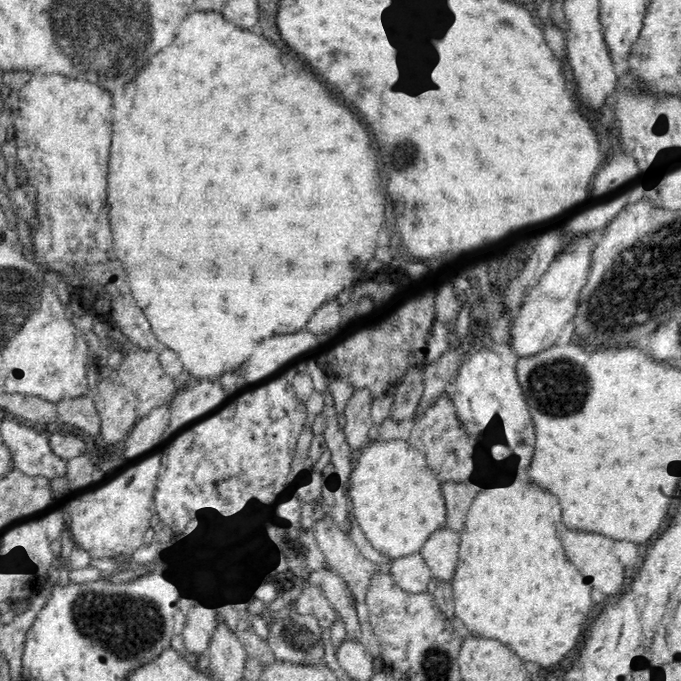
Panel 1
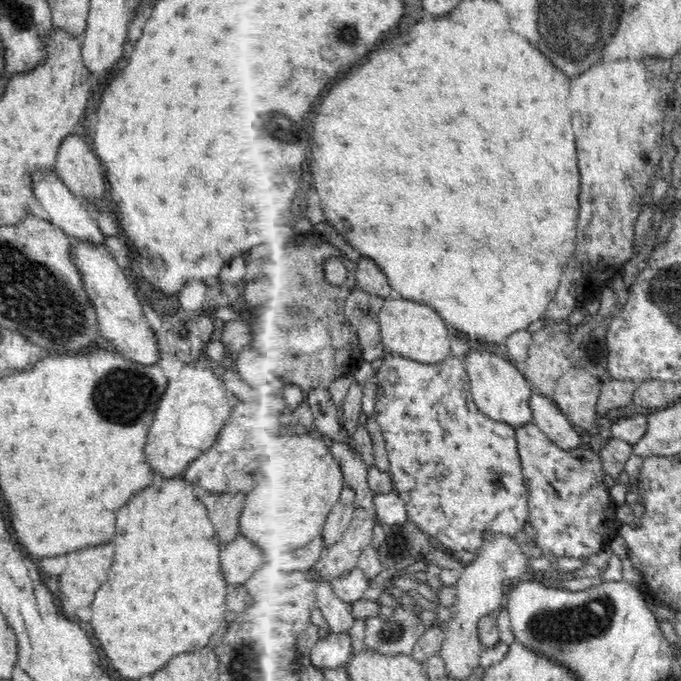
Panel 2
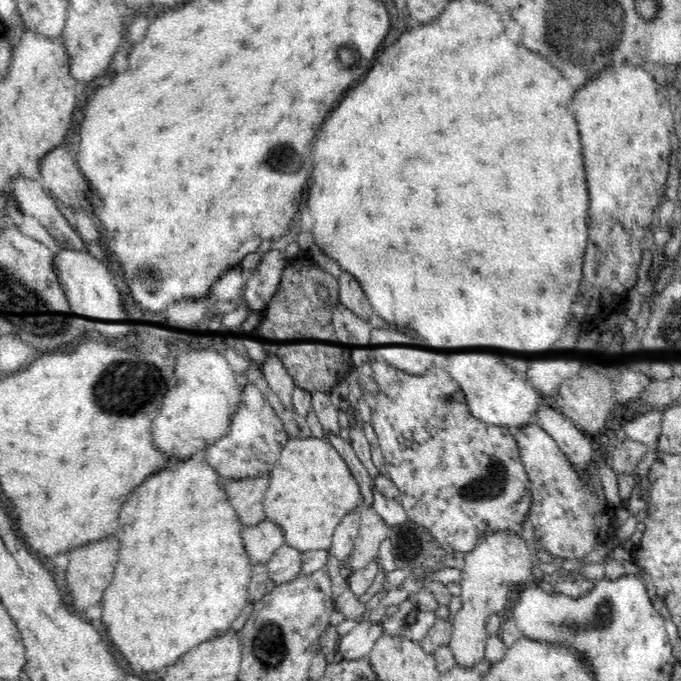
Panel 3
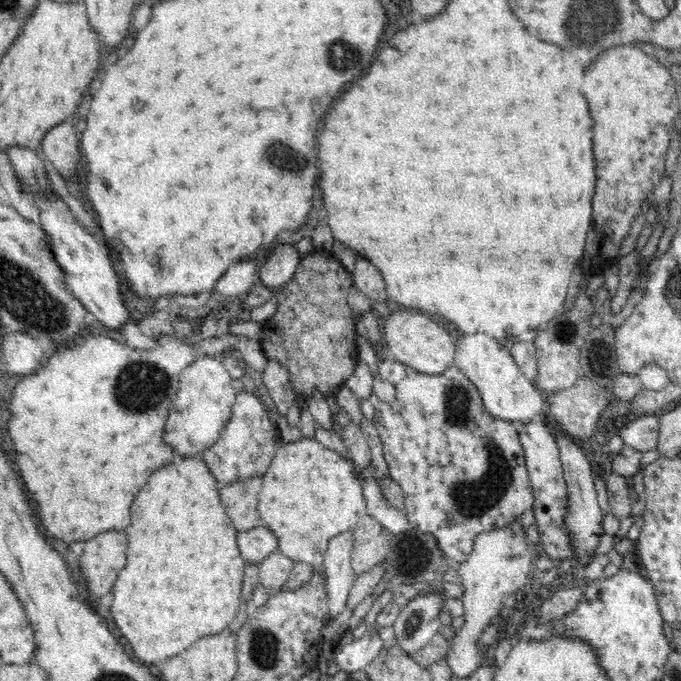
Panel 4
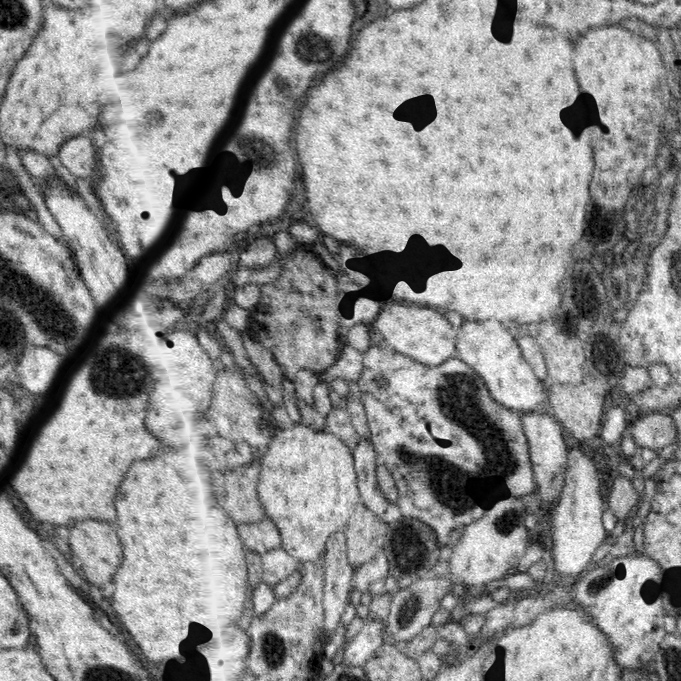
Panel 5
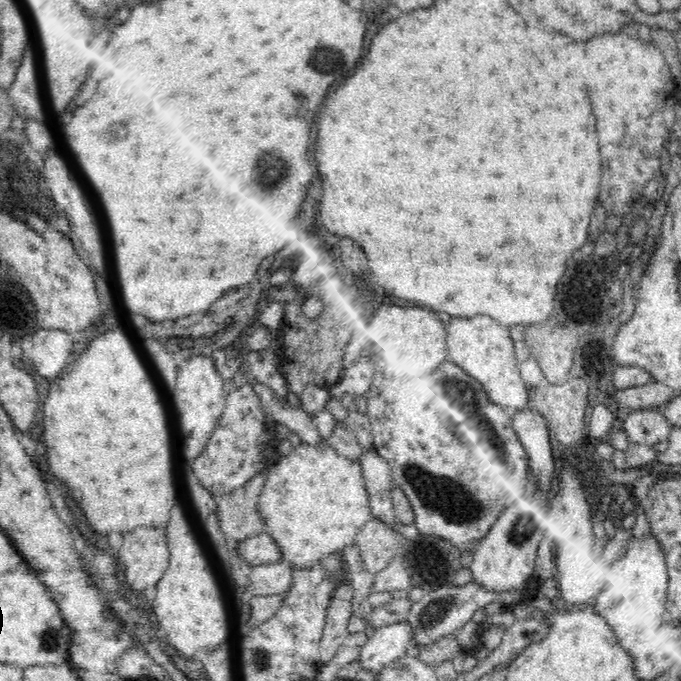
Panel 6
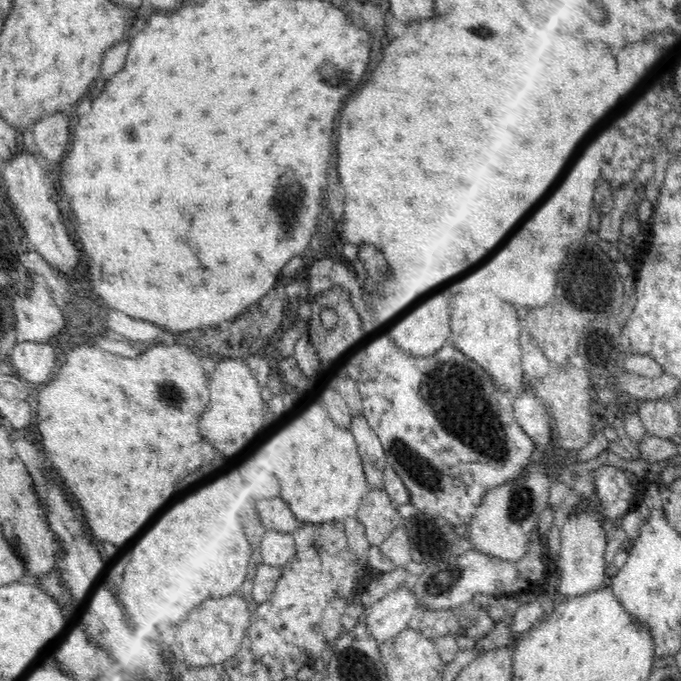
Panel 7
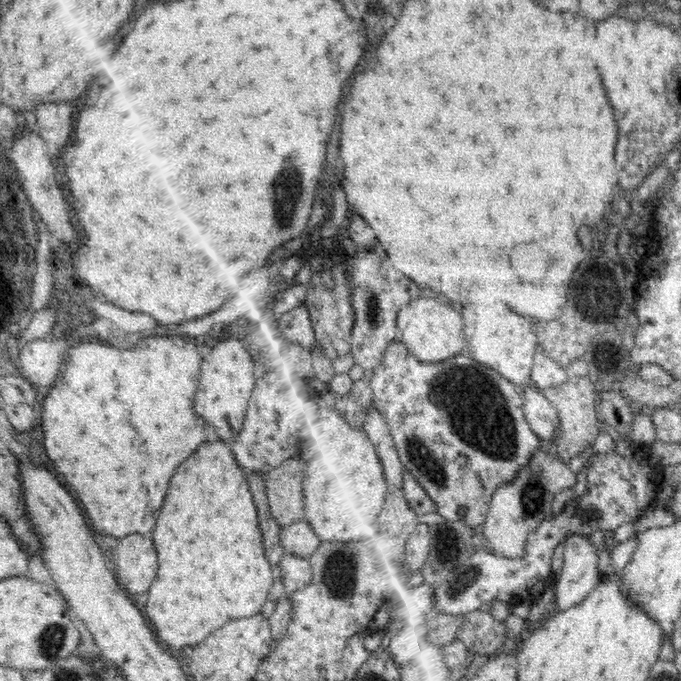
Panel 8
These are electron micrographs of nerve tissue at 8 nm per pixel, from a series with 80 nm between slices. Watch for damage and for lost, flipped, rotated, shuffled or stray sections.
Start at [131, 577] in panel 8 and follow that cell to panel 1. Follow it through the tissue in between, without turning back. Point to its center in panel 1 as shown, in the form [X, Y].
[592, 554]

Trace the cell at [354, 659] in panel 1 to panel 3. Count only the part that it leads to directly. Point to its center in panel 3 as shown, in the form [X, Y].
[357, 644]

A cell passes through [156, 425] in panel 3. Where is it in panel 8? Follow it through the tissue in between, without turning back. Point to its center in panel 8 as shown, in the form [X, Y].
[227, 383]

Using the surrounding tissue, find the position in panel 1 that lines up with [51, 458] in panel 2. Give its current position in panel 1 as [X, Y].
[619, 448]

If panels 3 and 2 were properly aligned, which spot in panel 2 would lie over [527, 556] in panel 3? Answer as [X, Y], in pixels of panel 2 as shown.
[527, 556]

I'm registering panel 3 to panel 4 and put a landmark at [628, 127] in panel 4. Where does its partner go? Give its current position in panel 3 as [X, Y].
[627, 143]

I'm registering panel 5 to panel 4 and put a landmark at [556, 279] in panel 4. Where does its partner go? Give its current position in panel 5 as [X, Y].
[553, 269]

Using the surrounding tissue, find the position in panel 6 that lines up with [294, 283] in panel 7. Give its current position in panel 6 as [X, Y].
[285, 274]

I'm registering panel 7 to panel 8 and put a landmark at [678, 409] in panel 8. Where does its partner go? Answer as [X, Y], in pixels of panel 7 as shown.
[676, 402]

